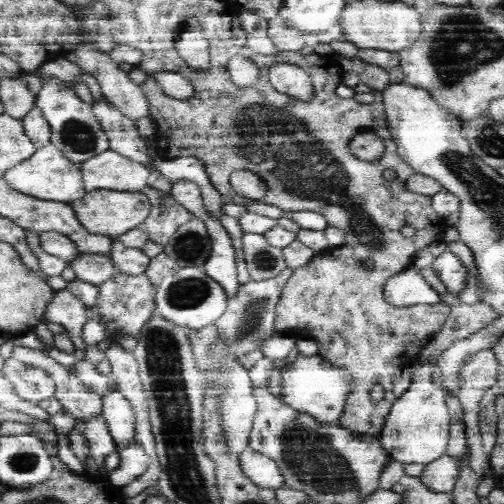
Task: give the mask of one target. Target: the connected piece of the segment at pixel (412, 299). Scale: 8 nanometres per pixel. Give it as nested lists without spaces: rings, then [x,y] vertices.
[[[416,267],[404,269],[382,287],[384,298],[392,305],[436,304],[441,300],[441,295],[431,288]]]

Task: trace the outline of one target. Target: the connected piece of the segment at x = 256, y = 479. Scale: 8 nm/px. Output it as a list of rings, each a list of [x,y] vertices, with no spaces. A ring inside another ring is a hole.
[[[252,446],[246,447],[239,454],[239,463],[243,473],[256,486],[276,491],[284,487],[285,478],[280,472],[276,461],[272,460],[268,455],[258,453]]]

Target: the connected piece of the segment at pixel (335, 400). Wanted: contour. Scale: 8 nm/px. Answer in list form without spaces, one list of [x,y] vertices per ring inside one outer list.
[[[300,355],[292,364],[282,369],[282,401],[284,404],[312,415],[318,422],[338,425],[344,394],[348,394],[348,378],[340,378],[336,370],[320,366],[320,355]]]

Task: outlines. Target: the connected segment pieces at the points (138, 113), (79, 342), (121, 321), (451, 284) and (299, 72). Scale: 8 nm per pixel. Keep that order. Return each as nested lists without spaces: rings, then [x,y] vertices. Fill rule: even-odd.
[[[86,41],[73,51],[67,52],[65,58],[80,66],[82,70],[92,74],[100,83],[102,94],[106,100],[116,105],[118,109],[128,118],[131,118],[132,121],[135,122],[135,120],[145,116],[150,117],[149,102],[144,96],[142,89],[140,89],[140,85],[133,82],[128,73],[122,71],[122,69],[118,67],[118,63],[112,61],[112,57],[110,57],[109,53],[98,51],[92,43]]]
[[[67,289],[56,291],[52,302],[46,307],[45,320],[62,324],[68,338],[76,345],[78,350],[86,348],[87,344],[82,338],[82,328],[88,320],[87,306]]]
[[[119,272],[113,278],[106,280],[99,288],[100,294],[95,306],[100,315],[100,322],[106,328],[106,339],[111,341],[111,346],[117,346],[115,340],[120,333],[137,337],[148,320],[152,318],[152,314],[155,314],[156,286],[145,273],[140,276],[130,276]]]
[[[452,251],[443,252],[434,260],[435,274],[441,278],[446,286],[447,293],[460,293],[467,288],[469,278],[466,266],[460,262],[460,259]]]
[[[276,62],[268,68],[272,88],[287,94],[300,102],[306,102],[314,96],[314,85],[306,71],[287,62]]]

